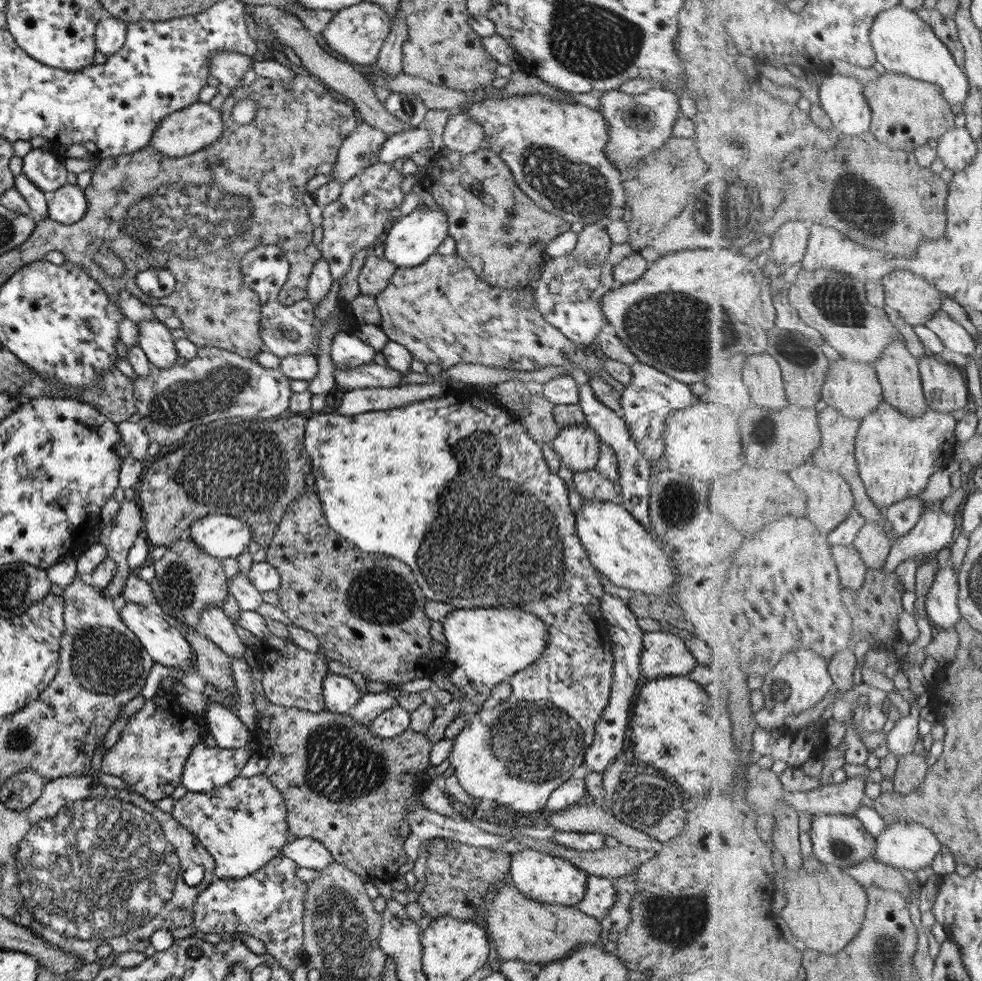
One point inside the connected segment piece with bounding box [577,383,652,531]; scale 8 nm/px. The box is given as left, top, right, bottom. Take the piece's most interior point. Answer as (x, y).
(632, 468)

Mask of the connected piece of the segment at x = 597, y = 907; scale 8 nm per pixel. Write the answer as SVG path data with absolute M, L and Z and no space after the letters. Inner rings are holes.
M586 875L583 898L575 905L575 908L582 914L599 920L609 912L615 900L617 900L616 890L610 879Z

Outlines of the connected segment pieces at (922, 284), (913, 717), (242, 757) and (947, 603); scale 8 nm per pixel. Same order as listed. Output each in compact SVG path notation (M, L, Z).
M891 272L883 278L887 304L903 314L908 324L926 325L941 308L945 297L938 287L929 284L928 280L909 274L909 272Z
M928 692L919 694L909 705L909 715L896 720L885 739L887 750L898 758L919 748L920 710L928 705Z
M200 740L191 747L183 765L181 785L192 793L206 793L225 786L245 766L252 752L247 748L206 747Z
M948 545L936 554L941 570L926 596L927 617L937 629L954 627L962 618L958 603L960 577L951 562L952 549L953 545Z

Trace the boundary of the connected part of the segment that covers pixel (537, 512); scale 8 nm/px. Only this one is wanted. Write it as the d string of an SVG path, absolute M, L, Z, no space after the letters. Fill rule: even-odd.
M451 388L439 394L439 397L418 400L397 406L395 409L362 412L353 416L343 416L337 411L316 414L313 418L306 420L303 446L310 461L310 473L313 475L315 484L313 487L317 490L324 519L328 527L351 546L361 548L363 552L385 554L385 556L391 556L391 559L403 562L411 570L423 596L429 601L448 604L453 610L475 607L517 607L533 613L546 626L548 643L543 654L529 666L512 674L507 683L514 699L547 701L567 713L578 724L581 740L589 746L594 737L595 725L607 706L612 681L612 644L600 615L599 598L602 594L602 584L599 583L599 575L589 563L584 548L575 534L574 514L568 505L566 484L556 474L549 472L540 446L529 438L527 430L520 421L467 388ZM491 556L499 556L499 560L491 562Z

